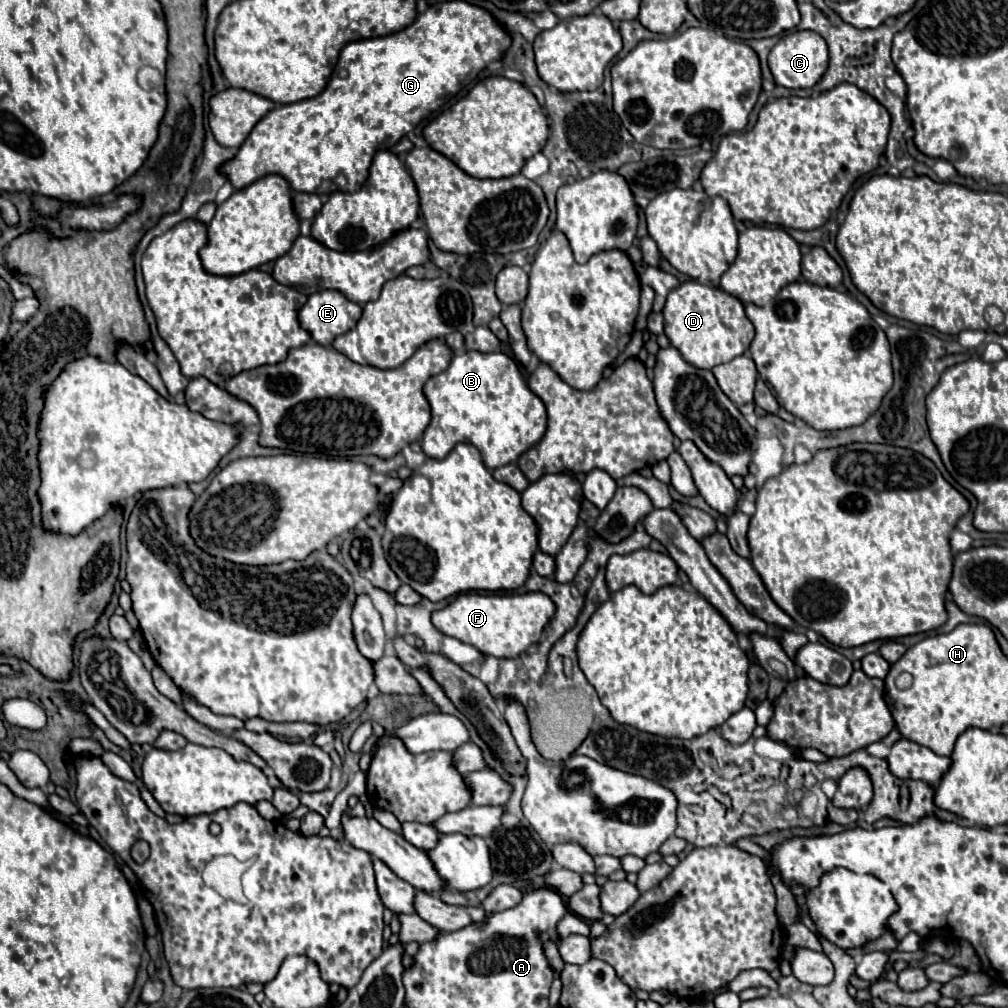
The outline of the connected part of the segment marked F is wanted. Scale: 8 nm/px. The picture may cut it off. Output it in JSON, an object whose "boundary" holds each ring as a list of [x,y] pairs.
{"boundary":[[[460,594],[446,608],[432,612],[432,624],[446,636],[474,646],[486,656],[516,658],[536,644],[544,626],[554,614],[554,604],[546,594]]]}

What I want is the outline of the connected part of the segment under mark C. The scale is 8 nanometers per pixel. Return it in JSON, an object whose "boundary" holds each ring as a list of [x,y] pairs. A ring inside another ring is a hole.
{"boundary":[[[796,30],[778,40],[770,50],[768,66],[774,76],[774,82],[786,88],[812,88],[828,68],[828,46],[820,34],[812,30]]]}

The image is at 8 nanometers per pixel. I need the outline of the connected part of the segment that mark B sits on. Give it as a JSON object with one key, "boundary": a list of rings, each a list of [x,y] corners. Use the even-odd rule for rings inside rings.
{"boundary":[[[502,352],[454,354],[450,366],[424,384],[424,396],[432,410],[432,420],[422,436],[422,452],[428,458],[440,460],[452,450],[452,446],[460,442],[470,442],[480,450],[484,464],[494,470],[498,466],[516,462],[518,456],[524,454],[524,450],[532,448],[544,436],[546,430],[546,408],[542,400],[528,388],[518,370],[518,364]]]}

